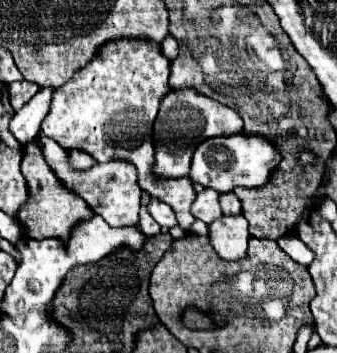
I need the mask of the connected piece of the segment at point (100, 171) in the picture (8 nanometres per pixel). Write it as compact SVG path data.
M39 134L37 140L41 142L45 160L55 170L59 180L65 182L65 186L69 186L73 192L77 192L95 214L107 220L107 224L111 226L137 226L139 224L141 188L137 184L137 168L133 168L129 160L109 160L105 164L93 164L93 168L87 168L87 172L81 172L79 168L73 168L73 164L69 164L69 152L61 148L55 140L43 134Z

